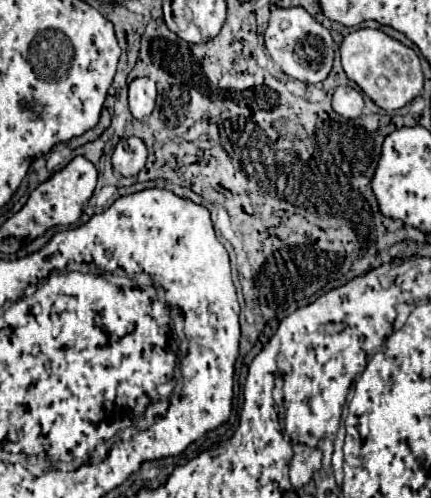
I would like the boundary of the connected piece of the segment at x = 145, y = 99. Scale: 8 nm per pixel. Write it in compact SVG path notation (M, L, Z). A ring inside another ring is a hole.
M136 78L128 86L130 112L136 120L142 120L152 114L156 106L156 84L150 78Z

